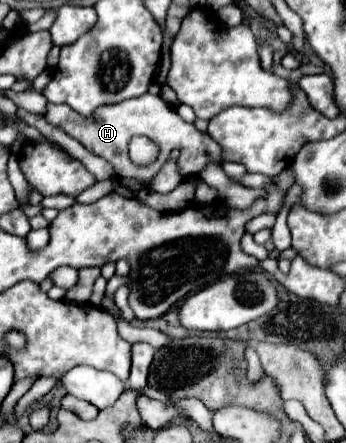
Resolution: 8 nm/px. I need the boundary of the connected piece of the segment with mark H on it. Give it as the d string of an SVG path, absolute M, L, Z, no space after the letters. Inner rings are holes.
M142 94L140 98L132 98L128 102L102 106L94 112L92 118L82 118L70 106L64 106L64 104L60 104L60 106L48 104L46 120L54 126L60 126L64 132L68 132L72 138L76 138L92 154L108 160L114 166L116 176L120 180L134 178L144 184L150 182L160 172L160 168L166 164L166 160L170 158L170 152L174 148L180 148L180 158L176 160L176 166L178 166L178 172L182 178L198 176L204 170L204 166L210 162L214 162L218 166L222 166L222 162L224 162L222 150L216 140L212 140L206 132L196 130L194 124L184 122L172 106L168 106L160 96L154 96L154 94ZM138 134L148 136L150 140L154 140L160 146L160 158L148 168L138 168L128 158L128 142L132 136L138 136Z

